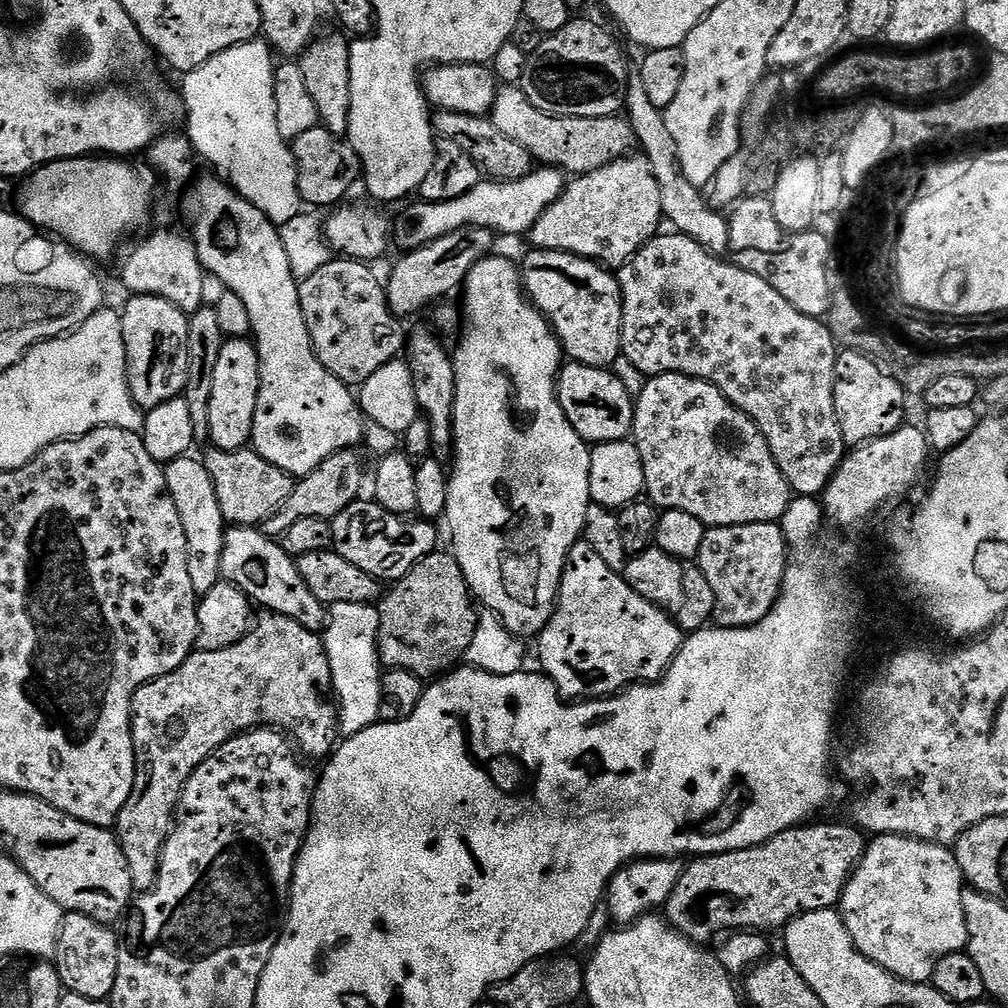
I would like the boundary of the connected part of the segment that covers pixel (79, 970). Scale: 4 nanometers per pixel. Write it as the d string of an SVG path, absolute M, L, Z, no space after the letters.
M69 912L64 917L54 963L60 975L61 985L68 992L91 1000L108 1000L114 990L114 978L118 978L119 935L107 924L99 924L81 912Z

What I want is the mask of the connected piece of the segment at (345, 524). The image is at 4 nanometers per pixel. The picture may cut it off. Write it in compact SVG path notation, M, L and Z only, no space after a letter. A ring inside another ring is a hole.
M358 499L350 506L346 506L342 514L332 517L332 548L338 554L342 554L346 562L354 562L358 570L366 570L366 574L370 574L375 580L398 581L415 564L422 562L424 556L437 551L437 525L423 518L395 516L380 504L368 500Z

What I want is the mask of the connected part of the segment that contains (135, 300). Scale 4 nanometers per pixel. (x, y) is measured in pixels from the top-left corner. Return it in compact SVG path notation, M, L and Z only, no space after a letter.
M132 296L129 301L122 308L120 317L128 389L136 407L147 410L175 400L183 393L188 377L186 342L189 313L178 310L178 306L157 296Z

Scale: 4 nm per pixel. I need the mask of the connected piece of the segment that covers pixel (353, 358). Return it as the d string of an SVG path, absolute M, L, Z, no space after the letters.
M333 258L322 270L299 281L302 318L310 330L316 357L349 386L359 386L386 362L397 359L406 348L406 331L388 309L384 284L371 272L367 263L347 258Z

